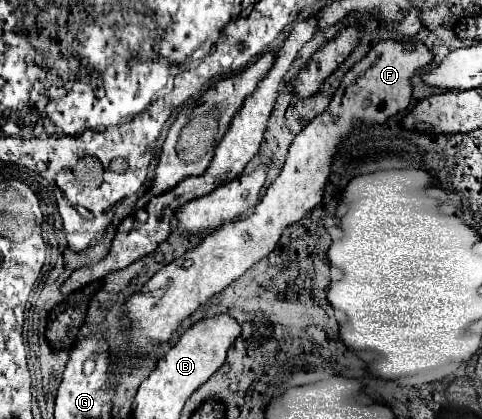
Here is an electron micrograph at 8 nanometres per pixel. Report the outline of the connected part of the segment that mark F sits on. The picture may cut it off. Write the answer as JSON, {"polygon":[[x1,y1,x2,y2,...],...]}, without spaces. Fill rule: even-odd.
{"polygon":[[387,39,377,43,359,63,355,63,345,73,335,97,331,99,331,105,327,107,327,113,315,117,315,121,307,123,305,129,295,137,279,177,267,187,267,193,255,211,247,219,225,223,223,229,207,235,197,247,185,251,183,257,157,271,139,293,133,293,125,301,123,313,131,321,129,329,125,331,129,343,127,351,137,357,151,355,153,347,157,343,167,343,191,313,205,305,213,295,221,293,251,265,267,257,275,249,283,229,297,223,321,203,323,187,329,179,329,167,337,145,345,135,351,133,353,123,385,123,395,113,407,109,413,91,411,77,417,69,423,69,431,61,433,55,425,43]]}

